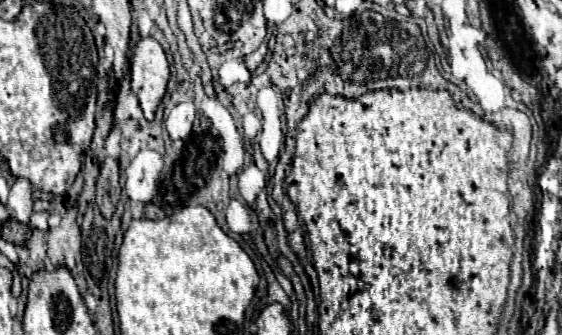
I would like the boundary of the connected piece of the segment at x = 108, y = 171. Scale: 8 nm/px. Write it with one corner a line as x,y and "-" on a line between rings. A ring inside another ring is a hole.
106,158
100,166
100,176
96,184
96,204
102,214
110,218
120,200
120,184
118,184
118,162
114,158

